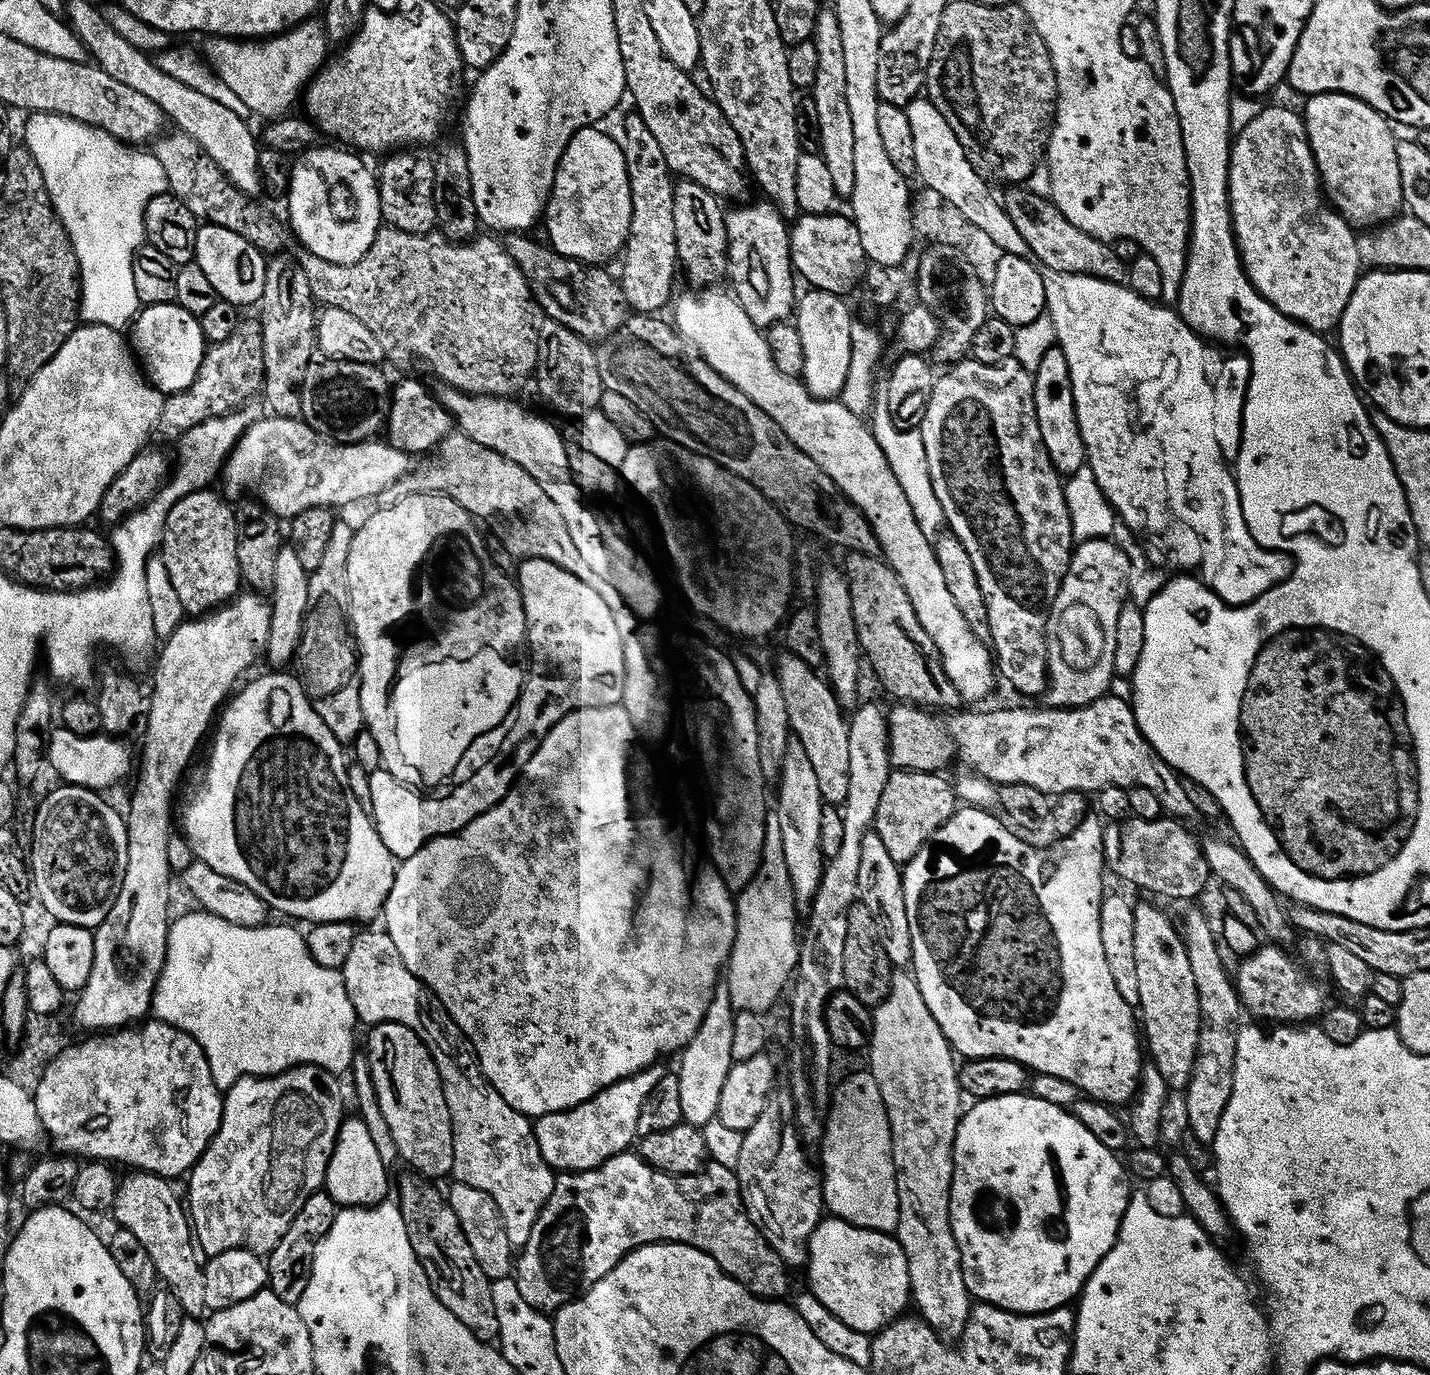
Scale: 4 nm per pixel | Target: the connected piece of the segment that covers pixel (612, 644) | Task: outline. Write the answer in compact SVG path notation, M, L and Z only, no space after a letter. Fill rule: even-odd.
M525 560L519 567L518 587L526 610L526 644L529 649L532 647L532 668L530 664L530 675L524 681L525 702L516 705L503 738L496 742L496 749L487 753L485 760L477 759L471 765L460 788L446 788L440 795L438 792L422 794L421 789L398 782L387 770L377 770L367 777L372 822L382 842L386 842L386 850L397 861L414 858L432 840L454 836L491 808L498 807L516 787L524 767L562 718L583 708L623 705L626 636L620 633L617 613L606 606L602 594L590 590L582 578L574 578L562 566L554 566L554 562Z

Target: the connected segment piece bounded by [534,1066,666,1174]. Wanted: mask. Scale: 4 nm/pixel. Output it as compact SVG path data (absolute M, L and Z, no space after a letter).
M653 1066L602 1090L582 1106L539 1117L534 1124L536 1137L549 1166L560 1174L589 1172L610 1162L610 1158L629 1151L638 1140L638 1118L642 1118L642 1106L646 1106L646 1098L654 1094L665 1075L665 1069Z

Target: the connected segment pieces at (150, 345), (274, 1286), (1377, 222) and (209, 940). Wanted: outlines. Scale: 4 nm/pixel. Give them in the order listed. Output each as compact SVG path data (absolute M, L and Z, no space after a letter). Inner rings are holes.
M150 304L131 325L130 345L149 384L165 397L173 396L192 384L204 361L206 343L201 321L179 304Z
M327 1191L315 1192L310 1198L306 1198L306 1206L298 1210L298 1218L290 1222L290 1230L278 1242L271 1256L266 1260L266 1284L282 1302L299 1305L302 1294L306 1294L306 1286L310 1286L310 1274L314 1266L314 1258L318 1246L330 1234L330 1230L336 1221L338 1206L330 1197Z
M1327 92L1321 96L1307 97L1305 108L1302 108L1302 115L1304 117L1304 125L1308 131L1308 141L1312 147L1312 153L1316 159L1316 165L1320 171L1320 182L1326 193L1327 199L1330 201L1333 208L1339 212L1340 216L1352 225L1356 230L1367 230L1370 228L1378 228L1381 224L1388 223L1389 220L1396 219L1401 215L1402 209L1405 207L1404 191L1402 190L1402 170L1398 170L1398 152L1396 146L1398 143L1398 136L1395 136L1393 125L1384 117L1378 110L1374 110L1366 102L1355 100L1352 96L1343 96L1340 92Z
M195 910L189 916L180 916L171 921L168 930L168 960L164 963L164 969L160 975L160 981L156 987L156 993L152 999L152 1012L155 1019L166 1022L194 1038L198 1046L206 1054L210 1062L210 1070L214 1074L214 1082L222 1090L234 1087L243 1076L280 1076L292 1068L321 1068L327 1072L348 1074L352 1071L352 1061L358 1055L356 1049L356 1028L358 1021L356 1011L350 1002L350 994L346 994L346 982L343 971L335 972L326 970L326 966L318 966L308 950L308 941L303 931L288 922L275 924L269 922L263 928L247 928L246 926L234 926L230 922L222 922L222 918L212 916L203 910Z

